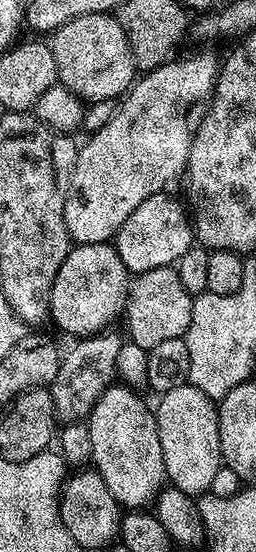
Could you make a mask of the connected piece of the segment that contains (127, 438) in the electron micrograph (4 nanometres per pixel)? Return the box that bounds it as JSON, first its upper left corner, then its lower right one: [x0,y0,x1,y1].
[86,383,165,511]

